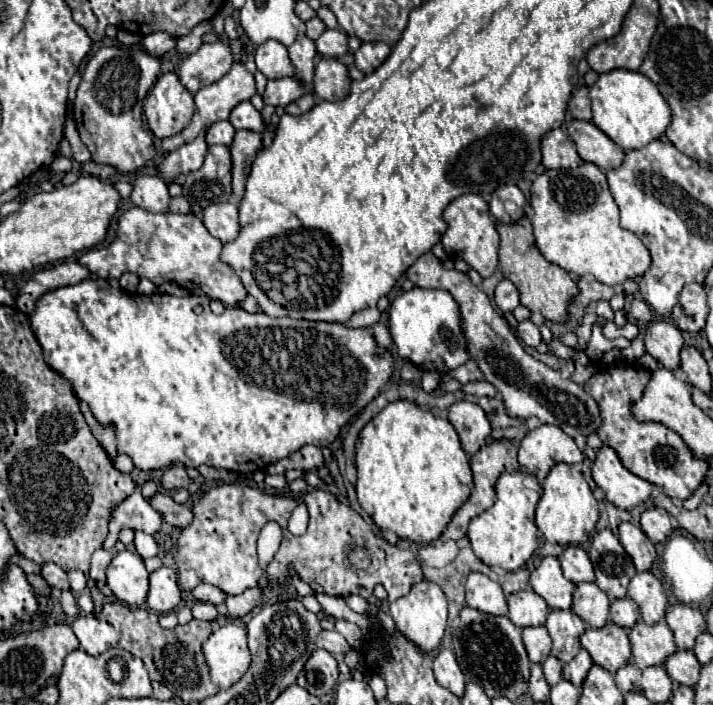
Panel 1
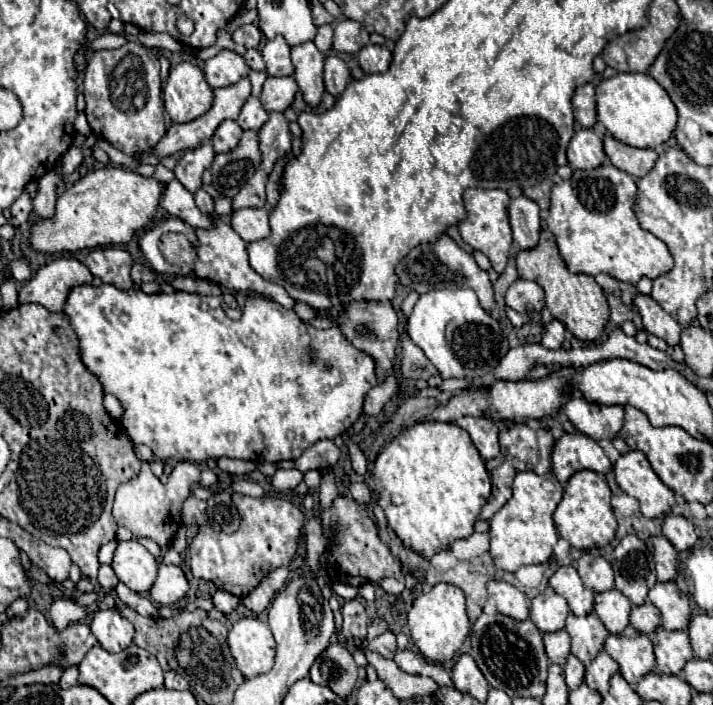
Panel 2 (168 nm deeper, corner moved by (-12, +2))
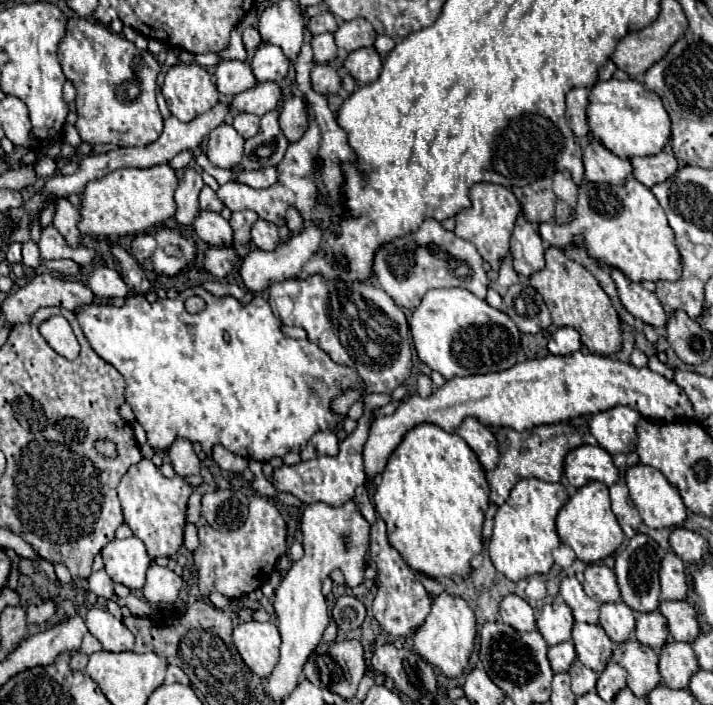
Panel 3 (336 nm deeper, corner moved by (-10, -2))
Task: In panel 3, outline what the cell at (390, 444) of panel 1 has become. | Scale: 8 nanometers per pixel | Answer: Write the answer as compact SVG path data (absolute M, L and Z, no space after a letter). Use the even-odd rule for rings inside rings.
M420 424L412 428L392 452L380 474L374 504L380 518L386 522L390 544L410 568L430 578L452 578L470 574L472 558L482 552L482 524L490 504L489 494L486 472L470 446L454 432L446 432L434 424Z

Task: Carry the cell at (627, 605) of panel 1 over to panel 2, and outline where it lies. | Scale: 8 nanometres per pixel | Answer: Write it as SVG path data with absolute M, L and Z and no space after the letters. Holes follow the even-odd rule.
M644 602L642 606L632 606L630 624L642 634L652 634L660 624L660 612L652 602Z

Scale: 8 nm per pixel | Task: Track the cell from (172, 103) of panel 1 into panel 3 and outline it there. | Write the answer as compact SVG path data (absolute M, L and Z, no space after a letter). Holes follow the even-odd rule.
M196 62L172 66L166 72L162 94L172 116L182 122L190 122L208 112L220 100L212 76Z

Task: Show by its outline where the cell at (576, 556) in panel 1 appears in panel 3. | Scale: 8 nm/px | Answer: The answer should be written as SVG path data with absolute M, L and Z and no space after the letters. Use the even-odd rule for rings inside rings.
M588 564L584 572L584 592L598 604L618 602L620 590L614 572L604 564Z

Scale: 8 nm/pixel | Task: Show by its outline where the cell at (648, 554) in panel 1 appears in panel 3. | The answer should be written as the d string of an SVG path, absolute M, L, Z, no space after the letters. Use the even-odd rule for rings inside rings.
M668 552L662 560L660 586L662 586L662 600L684 600L688 594L684 562L672 552Z

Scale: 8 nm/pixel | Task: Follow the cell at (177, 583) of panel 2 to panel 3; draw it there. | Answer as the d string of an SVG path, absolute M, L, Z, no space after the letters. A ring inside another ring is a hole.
M152 562L146 572L146 586L142 588L144 598L150 604L170 604L176 602L182 588L182 578L176 576L170 568L158 566Z

